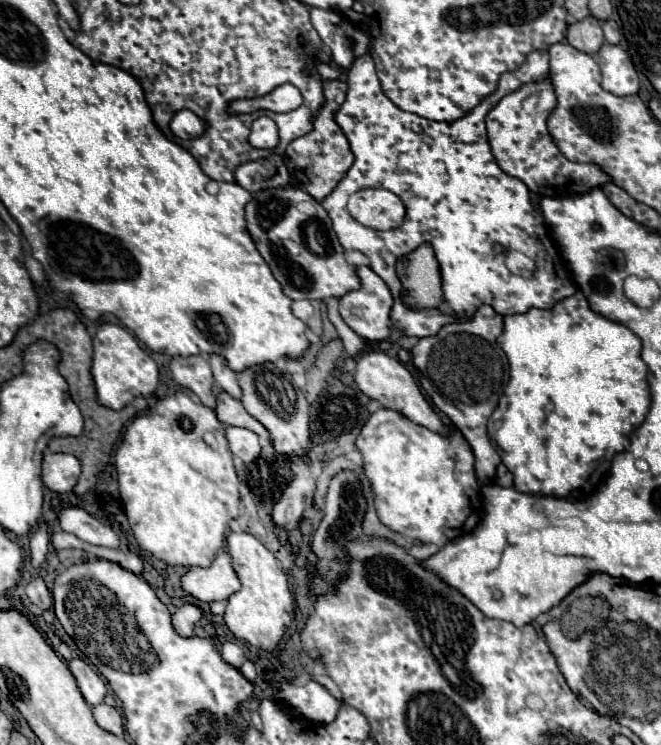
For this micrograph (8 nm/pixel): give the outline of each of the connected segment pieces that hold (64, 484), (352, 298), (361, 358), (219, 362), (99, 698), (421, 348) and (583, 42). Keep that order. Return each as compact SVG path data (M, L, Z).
M45 451L43 483L55 493L71 493L81 475L81 463L73 455Z
M361 265L355 267L355 273L361 281L361 287L357 291L349 291L339 299L339 313L343 317L343 321L363 339L369 341L383 341L389 337L389 313L393 307L393 297L389 287L385 285L385 281L375 275L369 267Z
M369 349L369 351L363 351L357 355L355 359L355 373L353 373L353 381L355 385L371 399L379 401L383 407L389 407L389 409L395 409L395 411L401 411L405 413L411 421L431 429L431 431L437 431L441 435L447 433L443 421L437 417L437 413L431 409L431 405L425 401L423 393L419 391L413 375L403 367L403 363L399 359L393 359L389 357L387 353L383 351L375 351L375 349Z
M213 353L213 355L209 355L209 363L211 363L211 371L213 371L217 387L223 389L225 393L229 393L231 397L239 399L241 397L241 387L237 383L237 373L229 369L229 365L225 363L225 357Z
M79 657L69 661L69 669L71 669L73 677L77 679L77 685L79 685L81 693L83 693L85 701L87 701L89 705L99 705L99 703L103 703L105 695L109 693L109 691L107 691L107 685L105 685L105 679L103 679L99 673L95 673L95 671L93 671L83 659L79 659Z
M481 305L471 321L445 325L435 337L419 339L419 343L411 349L413 365L419 371L421 389L469 441L475 453L475 475L483 483L495 479L495 469L501 463L487 437L487 419L497 407L509 377L509 361L497 345L497 337L501 333L503 317L493 311L493 307Z
M589 15L583 21L571 23L567 29L567 43L571 47L575 47L577 51L583 51L587 55L595 55L601 49L601 45L605 43L599 21Z

